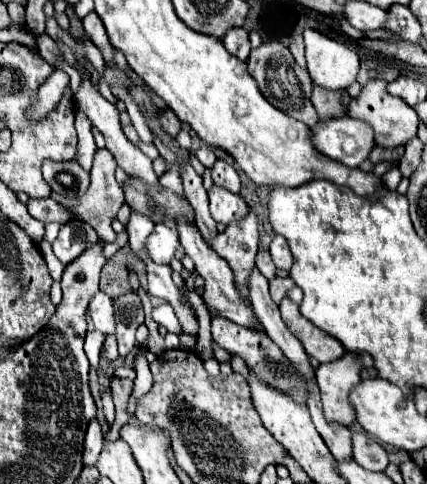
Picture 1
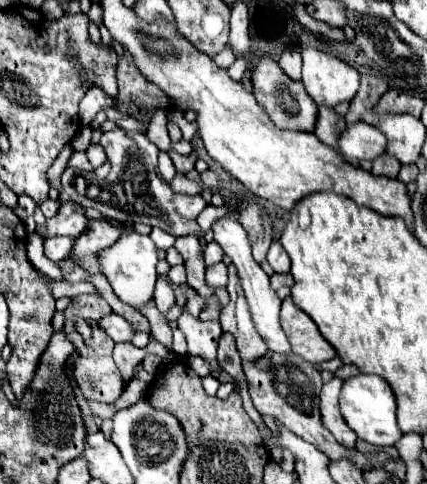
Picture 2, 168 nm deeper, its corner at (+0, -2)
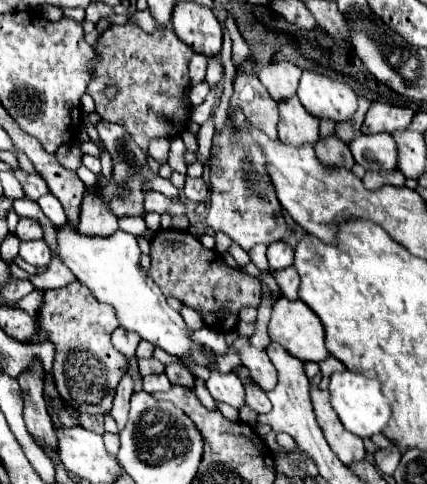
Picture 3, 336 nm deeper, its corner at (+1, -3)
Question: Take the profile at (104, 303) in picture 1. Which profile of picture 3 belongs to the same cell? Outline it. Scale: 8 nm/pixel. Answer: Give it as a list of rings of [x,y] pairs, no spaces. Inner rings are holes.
[[[119,326],[119,328],[113,332],[113,338],[111,338],[111,340],[113,340],[113,346],[115,346],[119,352],[123,352],[123,354],[129,356],[129,358],[133,358],[133,356],[135,356],[135,350],[137,350],[137,344],[141,342],[141,336]]]

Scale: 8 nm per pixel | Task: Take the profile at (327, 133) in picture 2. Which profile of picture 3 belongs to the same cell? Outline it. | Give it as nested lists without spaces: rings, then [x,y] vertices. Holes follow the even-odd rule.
[[[329,136],[325,140],[319,140],[315,146],[315,154],[327,168],[351,168],[355,164],[349,146],[343,144],[337,136]]]

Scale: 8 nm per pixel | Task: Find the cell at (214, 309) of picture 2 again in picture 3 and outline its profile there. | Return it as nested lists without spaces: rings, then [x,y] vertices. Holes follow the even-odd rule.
[[[187,306],[181,308],[181,316],[183,316],[185,324],[187,324],[191,330],[199,330],[199,328],[205,326],[205,324],[203,324],[203,318],[201,318],[195,310],[191,310],[191,308],[187,308]]]

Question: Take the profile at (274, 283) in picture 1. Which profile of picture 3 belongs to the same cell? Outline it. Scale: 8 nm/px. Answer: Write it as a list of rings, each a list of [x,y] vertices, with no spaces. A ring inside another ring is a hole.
[[[289,266],[289,268],[283,268],[283,270],[275,270],[273,276],[275,276],[283,296],[289,298],[289,300],[295,300],[297,298],[297,288],[299,288],[299,274],[297,274],[297,270],[293,266]]]

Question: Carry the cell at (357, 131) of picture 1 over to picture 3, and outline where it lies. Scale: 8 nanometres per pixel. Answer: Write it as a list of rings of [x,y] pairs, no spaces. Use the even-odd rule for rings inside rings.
[[[361,134],[351,144],[351,154],[365,170],[395,170],[399,164],[397,146],[391,134]]]

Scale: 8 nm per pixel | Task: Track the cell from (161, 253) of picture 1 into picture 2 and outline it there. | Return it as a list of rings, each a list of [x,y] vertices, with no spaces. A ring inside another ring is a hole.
[[[124,233],[112,247],[98,253],[100,257],[100,269],[104,271],[106,279],[110,281],[114,293],[120,297],[120,301],[138,307],[152,299],[154,295],[154,283],[156,283],[156,263],[158,263],[158,247],[148,235],[138,233]]]

